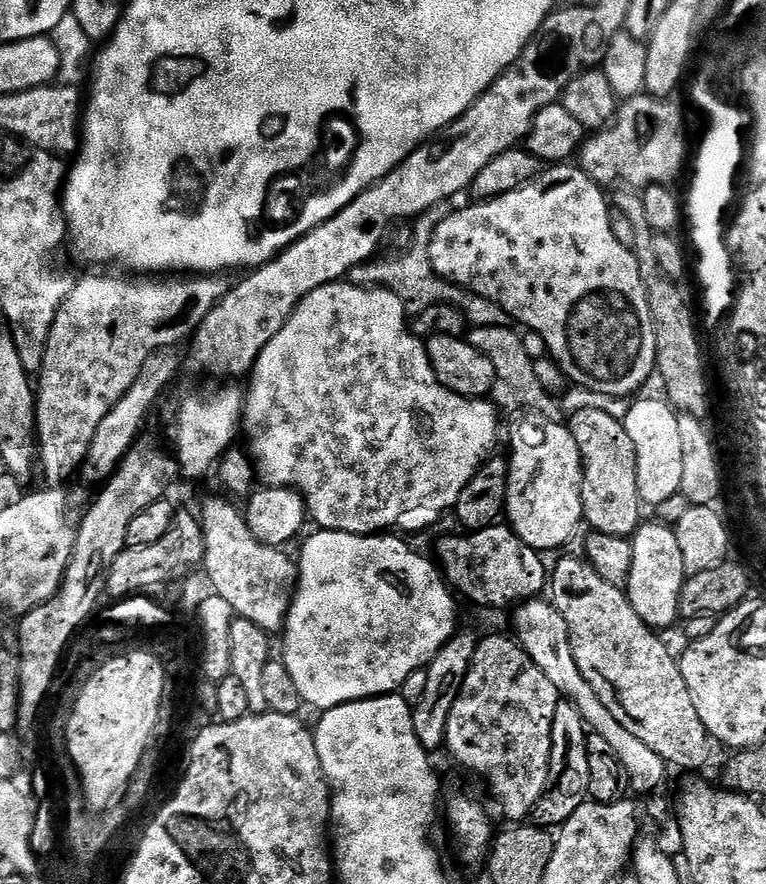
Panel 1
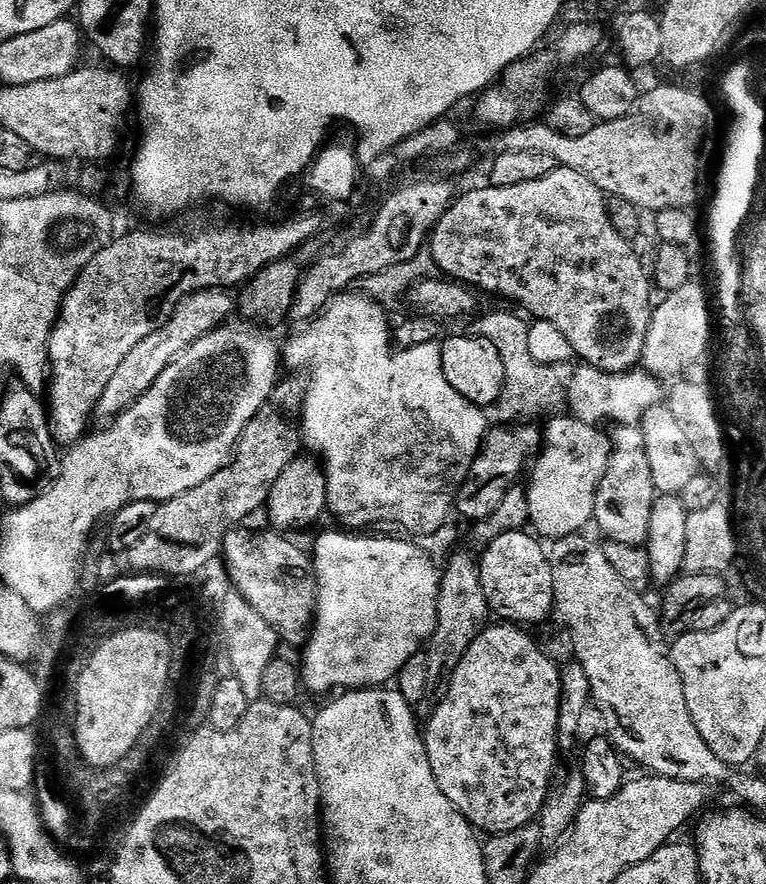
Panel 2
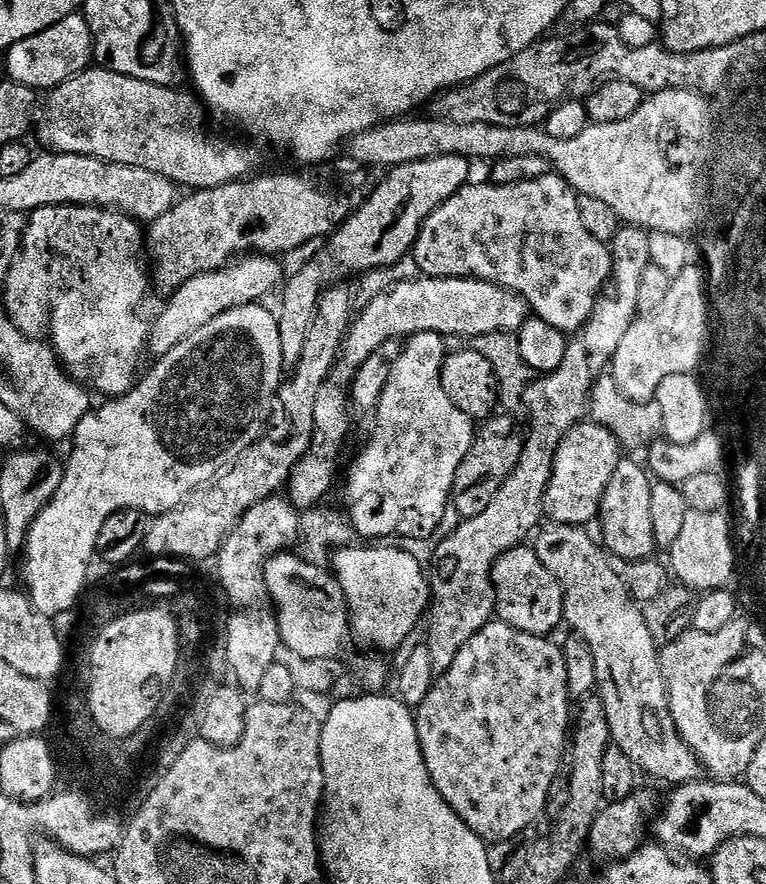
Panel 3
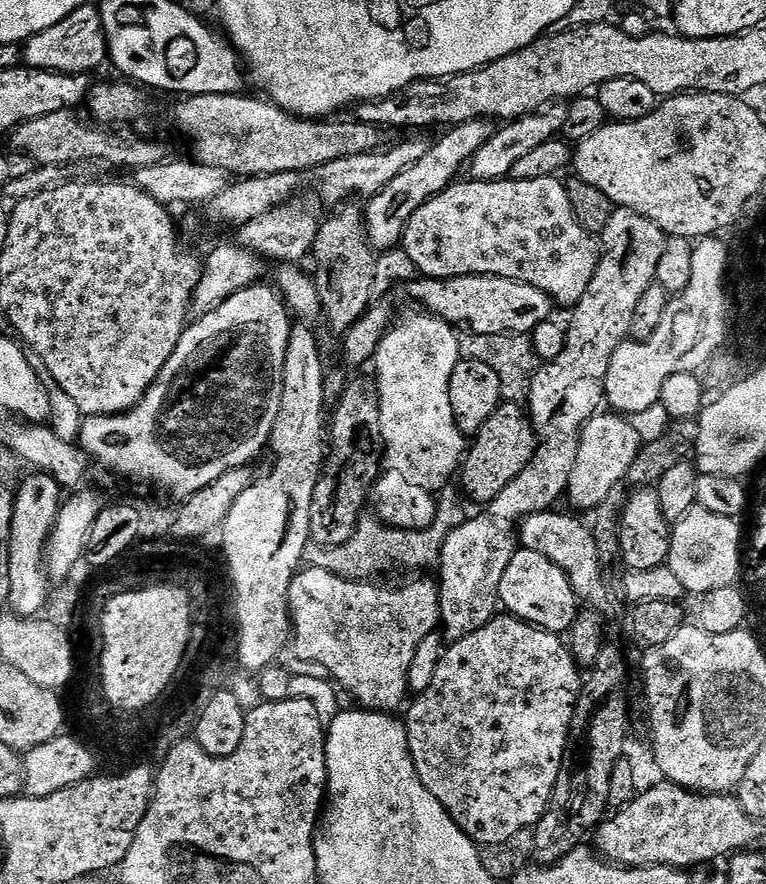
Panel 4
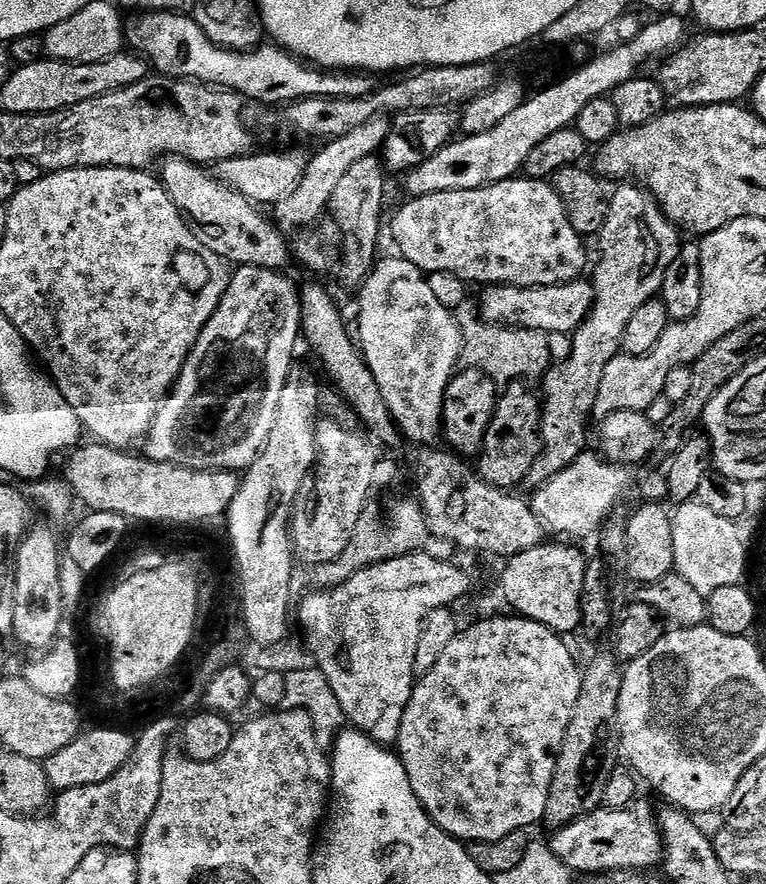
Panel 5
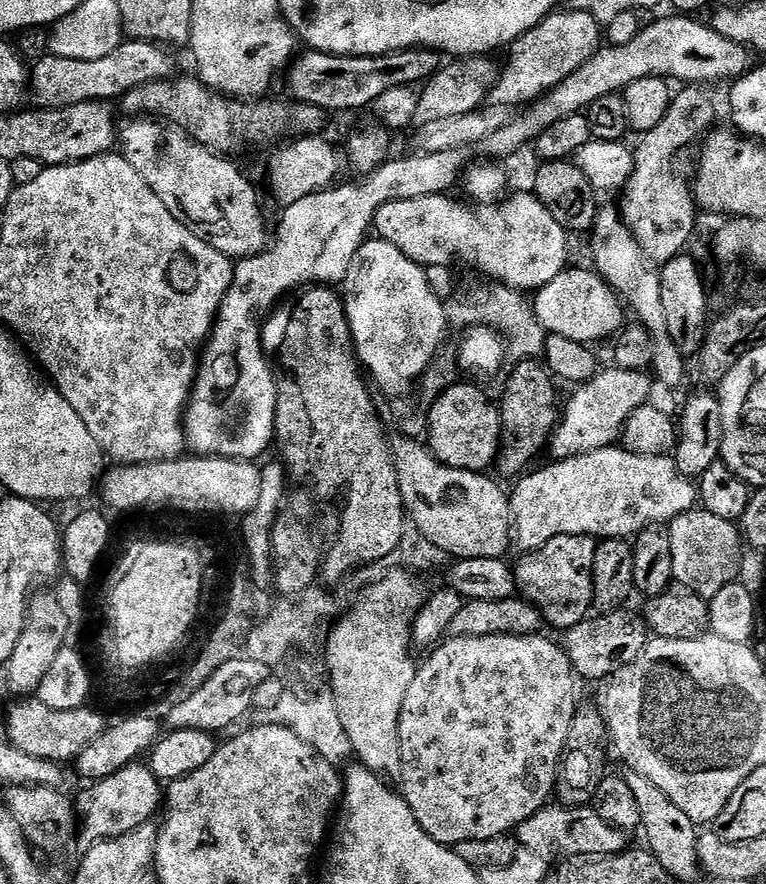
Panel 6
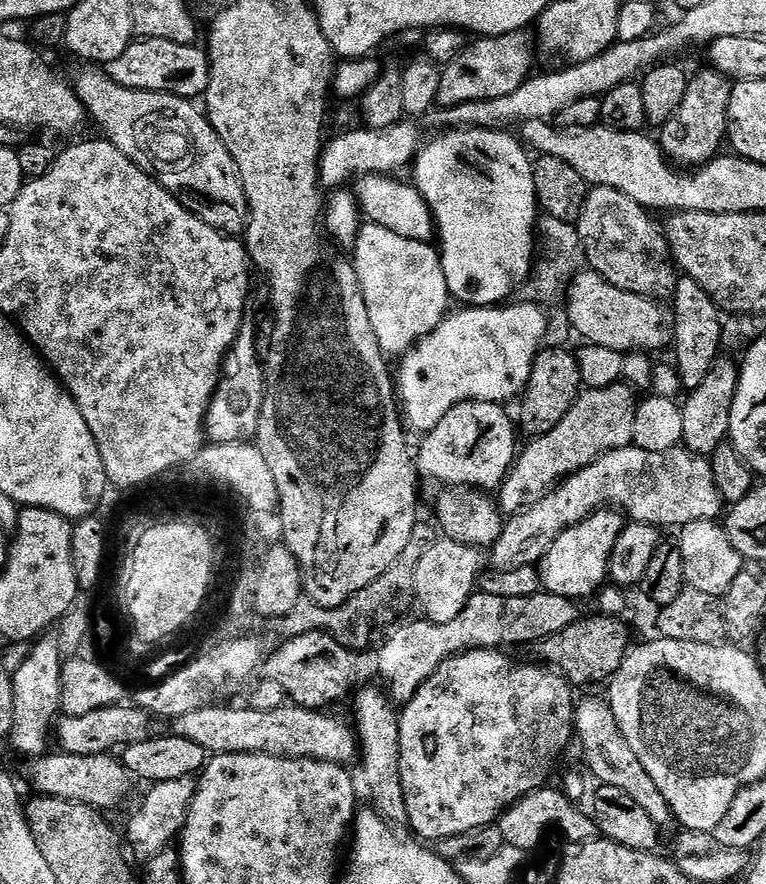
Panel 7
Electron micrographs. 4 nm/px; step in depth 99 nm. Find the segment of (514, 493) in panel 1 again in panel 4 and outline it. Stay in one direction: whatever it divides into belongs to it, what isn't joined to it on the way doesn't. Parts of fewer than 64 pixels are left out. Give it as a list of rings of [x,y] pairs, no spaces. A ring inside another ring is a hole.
[[[597,414],[590,417],[584,424],[584,429],[580,432],[580,449],[578,458],[574,466],[574,474],[570,474],[568,483],[567,499],[572,499],[572,504],[576,508],[589,508],[595,510],[604,498],[613,490],[614,486],[624,481],[627,471],[630,470],[631,463],[635,456],[639,454],[642,441],[635,432],[631,419],[625,418],[620,414]]]

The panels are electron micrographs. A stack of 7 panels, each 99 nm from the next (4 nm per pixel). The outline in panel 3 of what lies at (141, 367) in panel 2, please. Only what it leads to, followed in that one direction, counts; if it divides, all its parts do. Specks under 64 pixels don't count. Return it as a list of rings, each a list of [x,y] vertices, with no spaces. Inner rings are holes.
[[[245,254],[233,260],[227,268],[190,278],[179,290],[167,297],[165,304],[168,305],[161,310],[160,317],[151,321],[147,351],[153,352],[153,357],[156,358],[164,356],[170,350],[174,350],[178,342],[190,338],[194,330],[202,330],[206,322],[214,322],[214,318],[226,314],[226,310],[263,301],[263,296],[270,295],[275,288],[277,291],[281,283],[280,263],[275,256]]]

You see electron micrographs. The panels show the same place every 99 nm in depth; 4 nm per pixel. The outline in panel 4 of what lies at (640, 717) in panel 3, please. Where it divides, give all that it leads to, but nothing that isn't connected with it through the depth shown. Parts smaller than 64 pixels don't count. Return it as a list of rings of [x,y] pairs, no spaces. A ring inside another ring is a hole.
[[[560,510],[530,514],[518,525],[518,540],[523,547],[542,554],[542,558],[550,558],[554,566],[562,569],[570,578],[572,588],[581,601],[592,606],[600,606],[607,598],[608,588],[604,585],[606,568],[600,563],[595,534],[587,523],[584,525],[572,516],[563,516]]]

